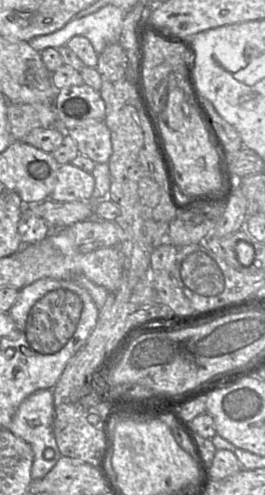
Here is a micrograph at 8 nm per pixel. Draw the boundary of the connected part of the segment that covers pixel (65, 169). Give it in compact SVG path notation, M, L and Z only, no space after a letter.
M71 163L61 164L49 199L63 202L89 201L93 190L94 178L91 173Z

